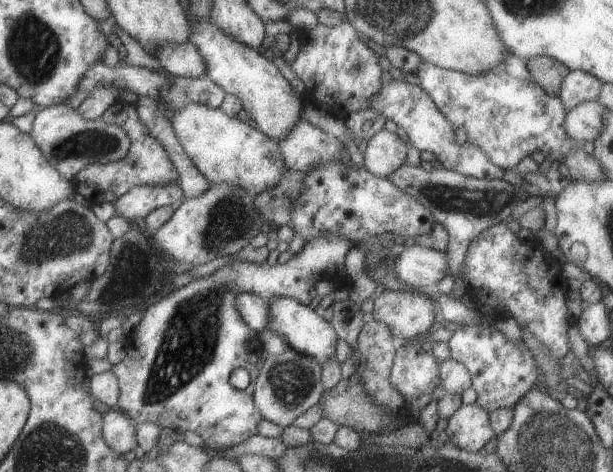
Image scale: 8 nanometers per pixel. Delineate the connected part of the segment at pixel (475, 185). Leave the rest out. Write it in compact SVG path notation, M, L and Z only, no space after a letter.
M404 163L387 179L400 191L407 193L424 206L433 219L448 232L449 244L444 252L446 252L453 277L458 275L458 271L463 271L461 267L465 260L467 245L486 228L504 222L512 213L512 208L522 199L520 190L503 179L479 180L463 176L454 170L445 170L437 165L426 171L420 165L412 166Z

